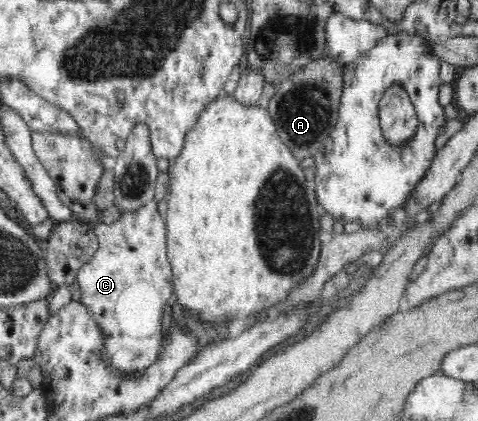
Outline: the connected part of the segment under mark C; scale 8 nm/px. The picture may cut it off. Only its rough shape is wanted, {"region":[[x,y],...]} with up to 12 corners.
{"region":[[153,199],[105,224],[80,303],[121,378],[156,361],[174,298]]}

